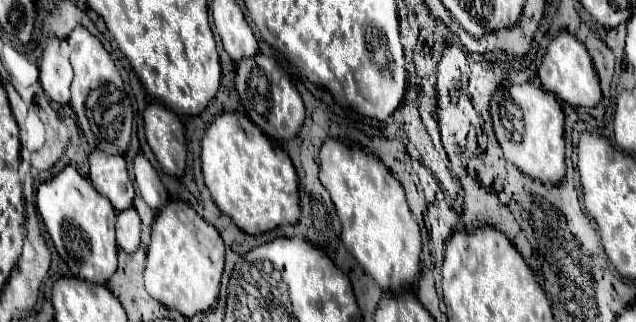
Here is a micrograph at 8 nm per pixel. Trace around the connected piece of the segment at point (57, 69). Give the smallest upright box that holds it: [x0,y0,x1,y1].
[39,37,73,105]

